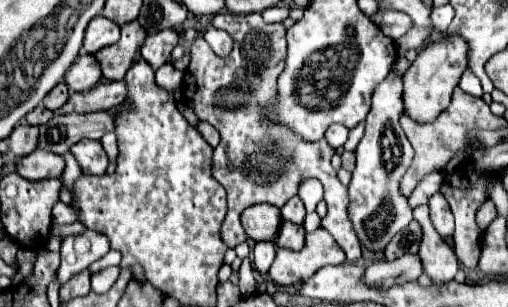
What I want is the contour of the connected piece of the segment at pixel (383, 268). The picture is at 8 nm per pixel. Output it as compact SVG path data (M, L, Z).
M403 255L395 261L377 261L365 267L361 281L373 289L389 289L393 285L403 285L415 281L423 273L417 255Z

